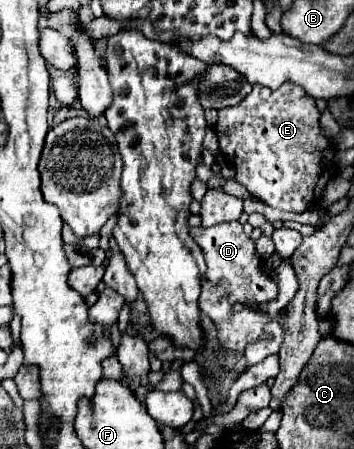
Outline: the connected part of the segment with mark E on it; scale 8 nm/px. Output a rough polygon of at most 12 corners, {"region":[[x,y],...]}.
{"region":[[302,86],[218,110],[252,196],[300,214],[338,168]]}

